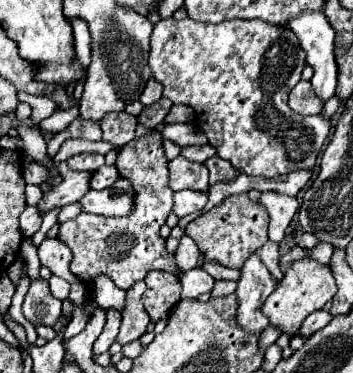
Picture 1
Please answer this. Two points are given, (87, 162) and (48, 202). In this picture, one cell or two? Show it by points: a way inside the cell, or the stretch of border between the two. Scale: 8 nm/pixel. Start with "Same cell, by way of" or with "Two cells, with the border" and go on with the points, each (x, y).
Two cells, with the border (66, 161), (66, 165), (71, 170), (87, 171), (92, 173)

